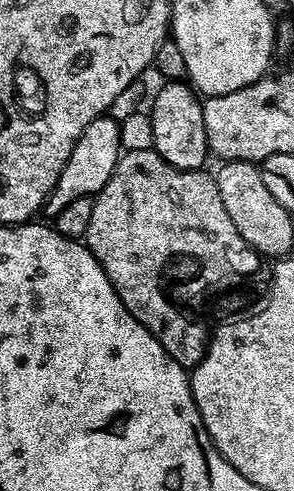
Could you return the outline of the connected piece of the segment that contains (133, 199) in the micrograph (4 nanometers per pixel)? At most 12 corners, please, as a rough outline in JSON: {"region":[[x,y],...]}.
{"region":[[124,151],[87,248],[180,366],[261,263],[214,175]]}

